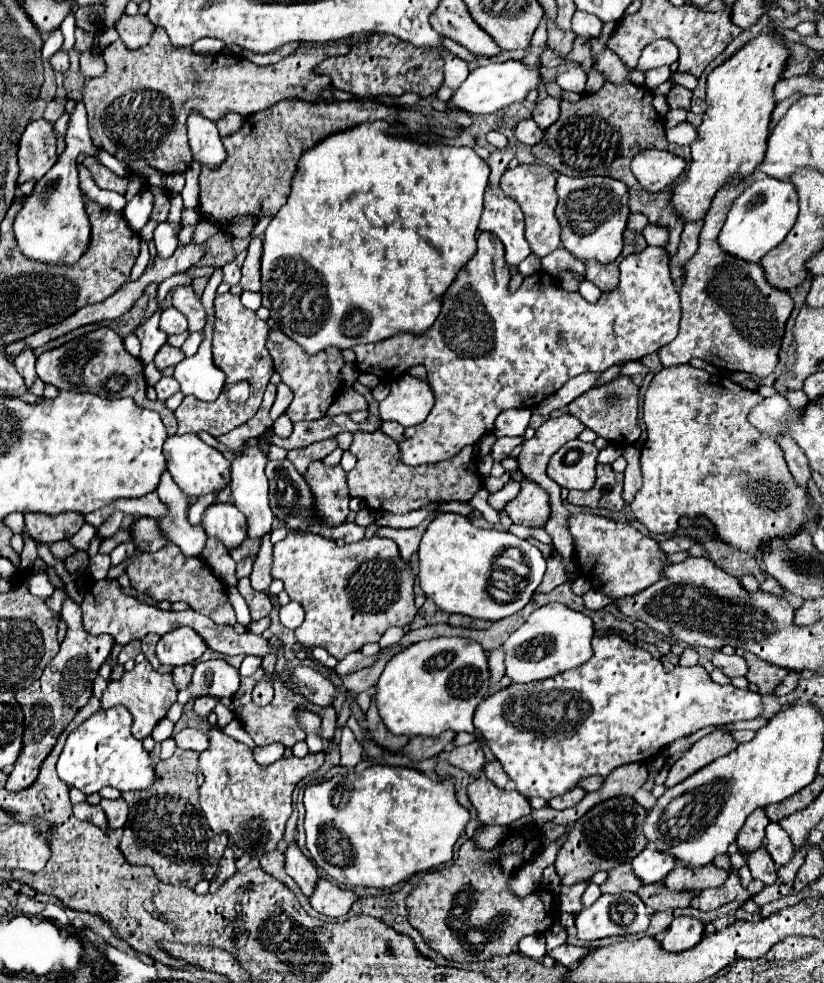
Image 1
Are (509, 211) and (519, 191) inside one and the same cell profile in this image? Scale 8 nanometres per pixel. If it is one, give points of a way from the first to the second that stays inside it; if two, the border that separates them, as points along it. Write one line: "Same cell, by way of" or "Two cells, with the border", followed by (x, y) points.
Two cells, with the border (500, 187), (509, 198), (512, 198), (519, 204), (523, 211), (524, 233), (532, 253)

